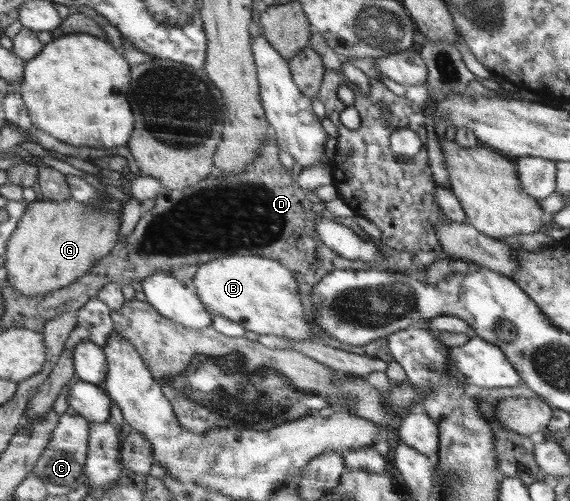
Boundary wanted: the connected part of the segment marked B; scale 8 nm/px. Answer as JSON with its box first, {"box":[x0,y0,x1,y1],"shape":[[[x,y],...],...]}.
{"box":[192,255,313,340],"shape":[[[231,255],[201,265],[192,285],[212,316],[220,315],[236,321],[258,335],[276,335],[289,340],[313,339],[295,281],[291,271],[277,261],[257,255]]]}

